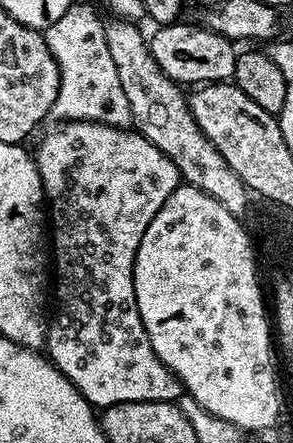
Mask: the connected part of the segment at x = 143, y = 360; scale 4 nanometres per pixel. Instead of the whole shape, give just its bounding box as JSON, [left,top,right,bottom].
[33,120,185,410]

